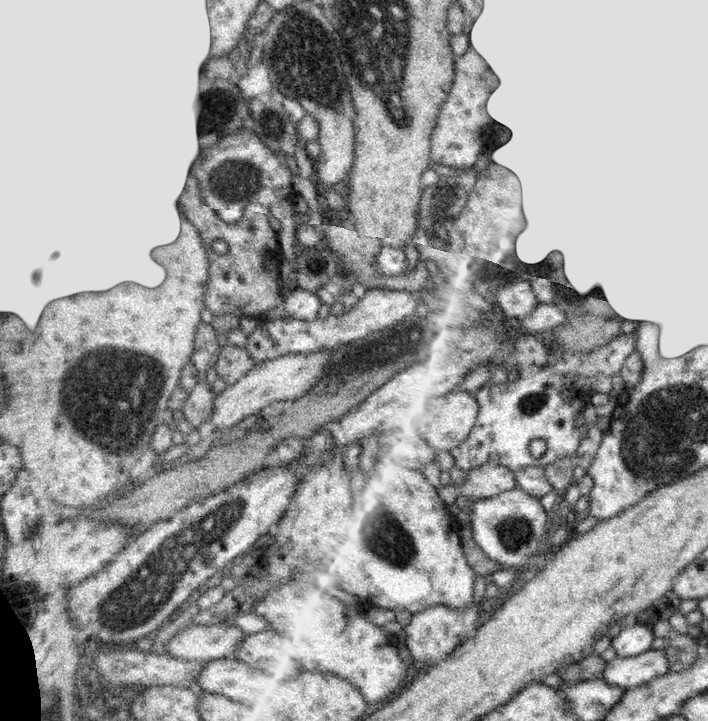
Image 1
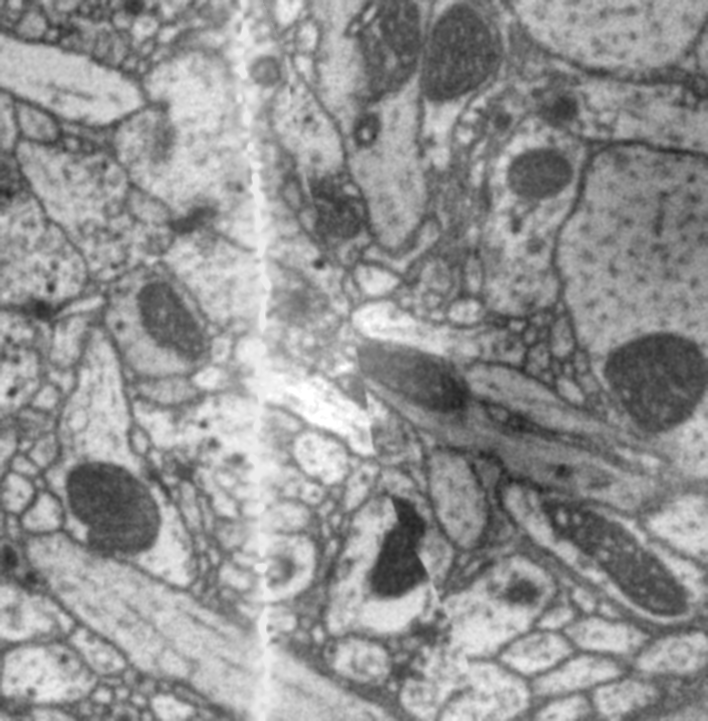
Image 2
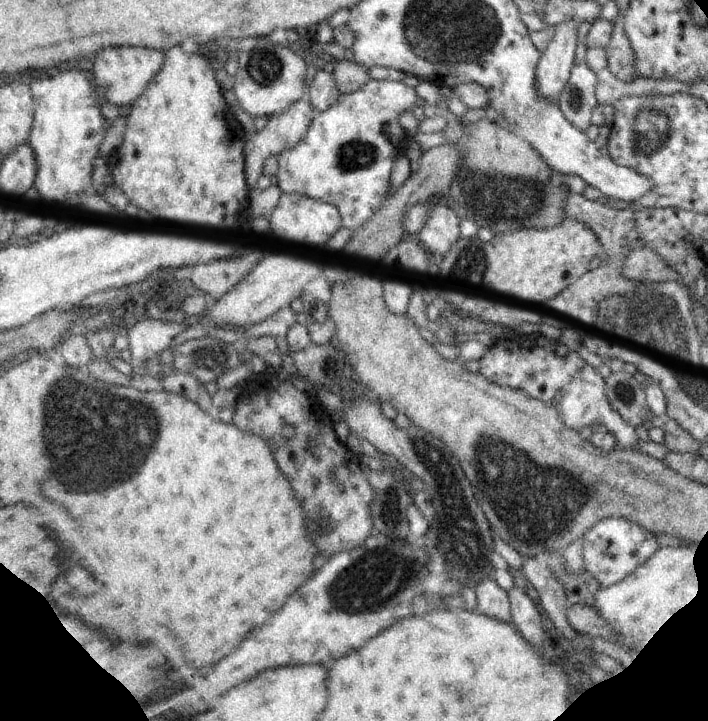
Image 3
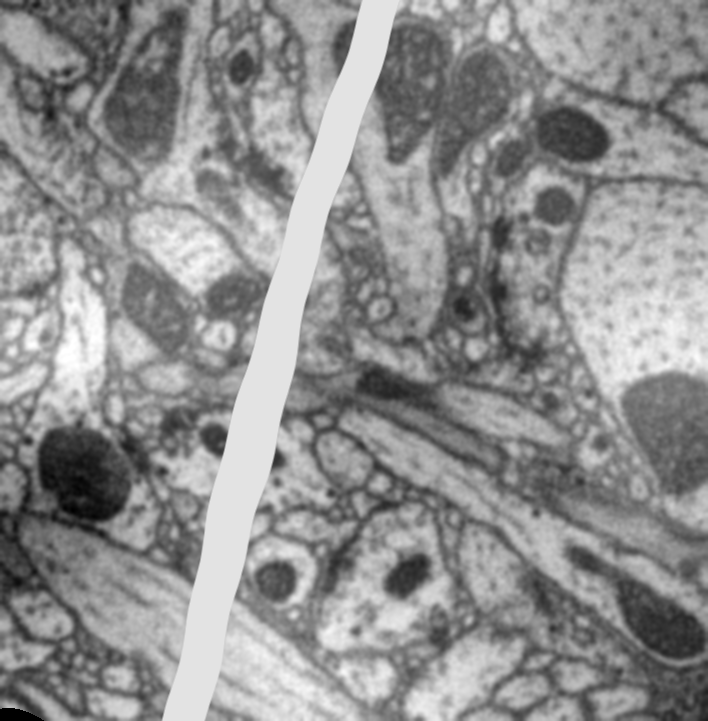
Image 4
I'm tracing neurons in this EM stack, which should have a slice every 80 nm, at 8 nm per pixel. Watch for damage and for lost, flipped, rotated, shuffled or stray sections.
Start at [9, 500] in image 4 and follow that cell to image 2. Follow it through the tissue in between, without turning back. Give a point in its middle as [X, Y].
[46, 515]

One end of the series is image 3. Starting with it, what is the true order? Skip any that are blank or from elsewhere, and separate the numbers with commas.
3, 4, 1, 2

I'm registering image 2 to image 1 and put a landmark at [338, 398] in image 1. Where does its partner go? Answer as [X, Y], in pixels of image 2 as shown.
[430, 409]

